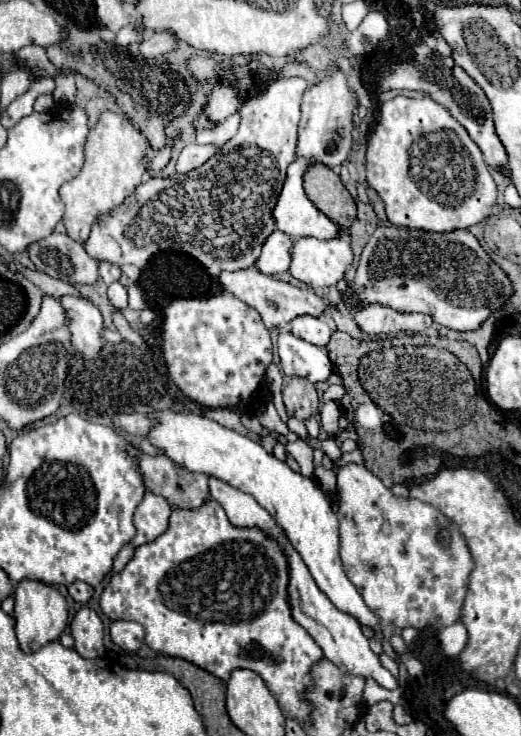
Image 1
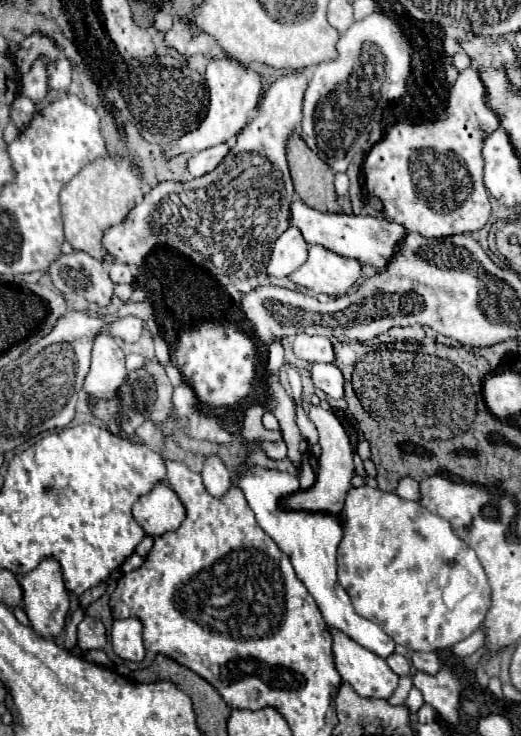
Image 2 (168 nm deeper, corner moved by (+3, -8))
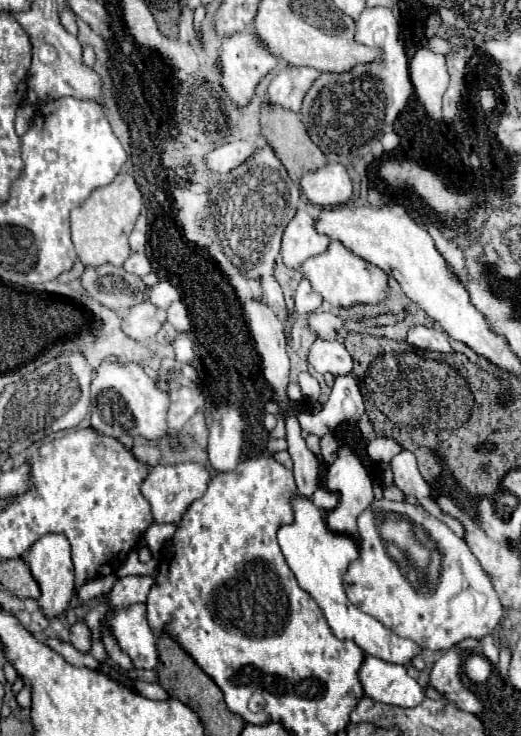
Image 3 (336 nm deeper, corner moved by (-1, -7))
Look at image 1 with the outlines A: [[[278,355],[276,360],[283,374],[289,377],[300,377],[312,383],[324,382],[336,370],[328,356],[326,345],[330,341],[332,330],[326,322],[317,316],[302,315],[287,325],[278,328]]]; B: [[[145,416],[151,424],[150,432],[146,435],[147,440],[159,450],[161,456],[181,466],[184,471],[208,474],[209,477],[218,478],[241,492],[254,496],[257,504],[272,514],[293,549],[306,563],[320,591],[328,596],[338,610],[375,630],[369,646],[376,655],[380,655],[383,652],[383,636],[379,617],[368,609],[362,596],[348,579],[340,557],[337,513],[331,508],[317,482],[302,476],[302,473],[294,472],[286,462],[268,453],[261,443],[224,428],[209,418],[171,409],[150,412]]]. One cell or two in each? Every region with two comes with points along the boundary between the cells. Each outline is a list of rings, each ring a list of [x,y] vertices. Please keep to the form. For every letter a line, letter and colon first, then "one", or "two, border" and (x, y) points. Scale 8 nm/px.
A: two, border (284, 327), (298, 337), (324, 347)
B: one

